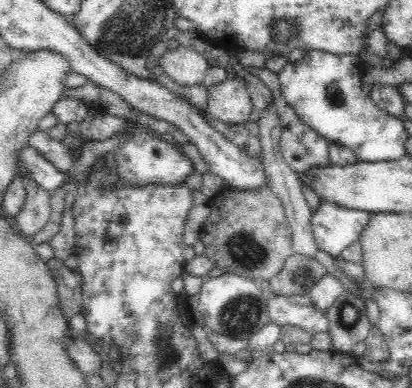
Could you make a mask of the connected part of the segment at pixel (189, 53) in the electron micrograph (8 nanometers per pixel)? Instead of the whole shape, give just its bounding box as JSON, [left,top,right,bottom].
[159,46,208,86]

